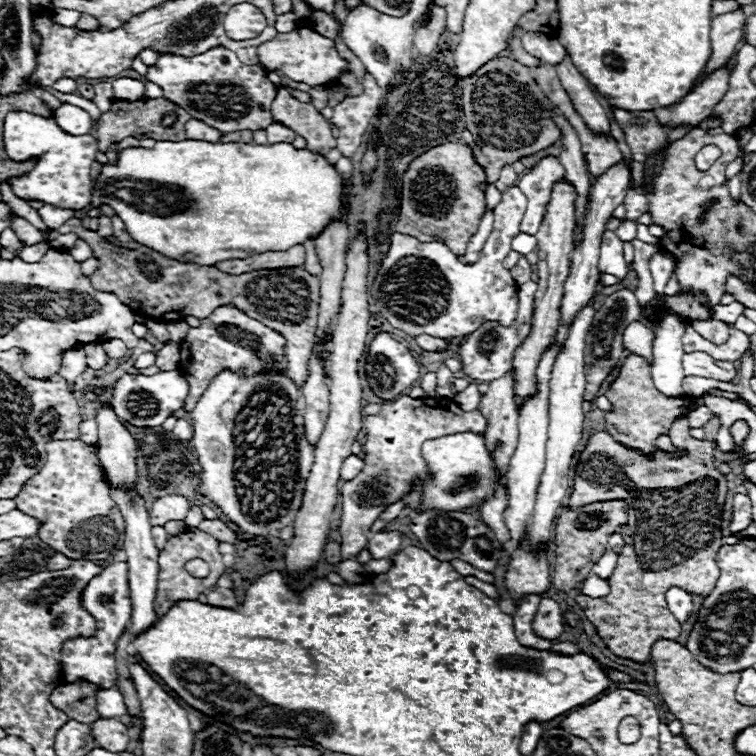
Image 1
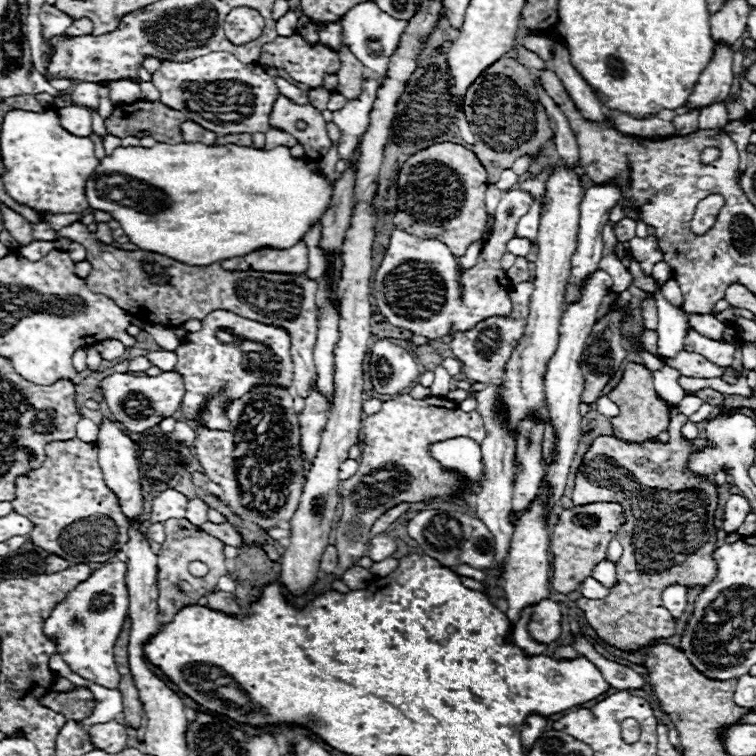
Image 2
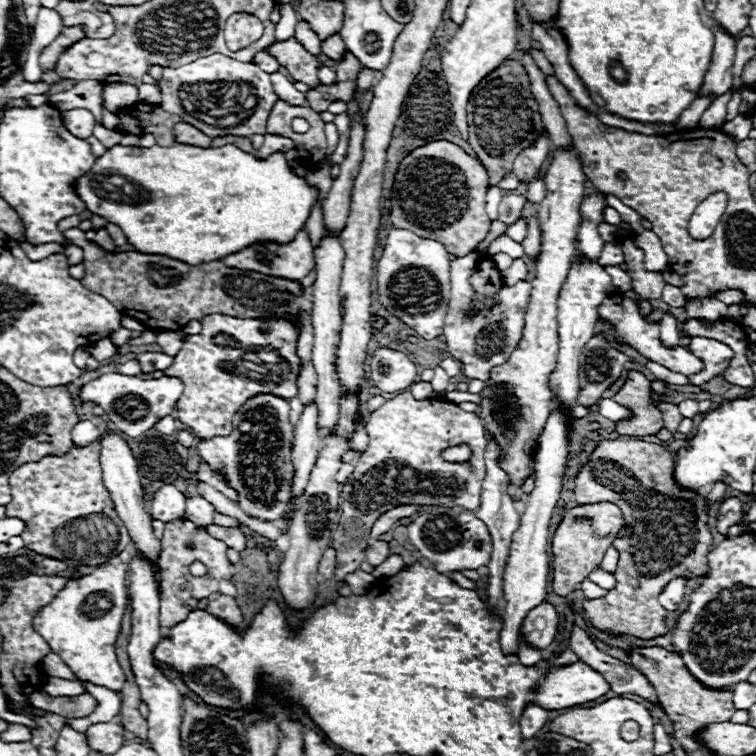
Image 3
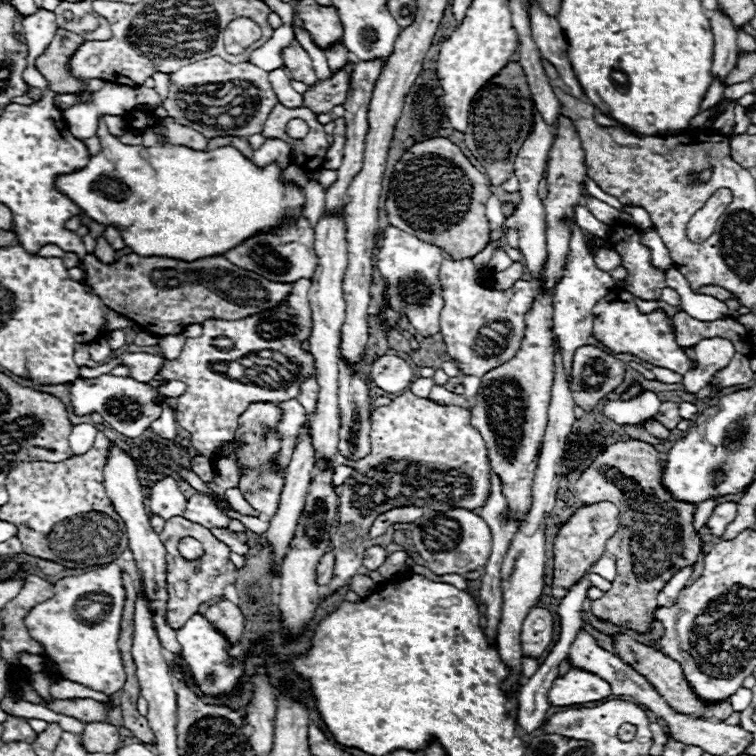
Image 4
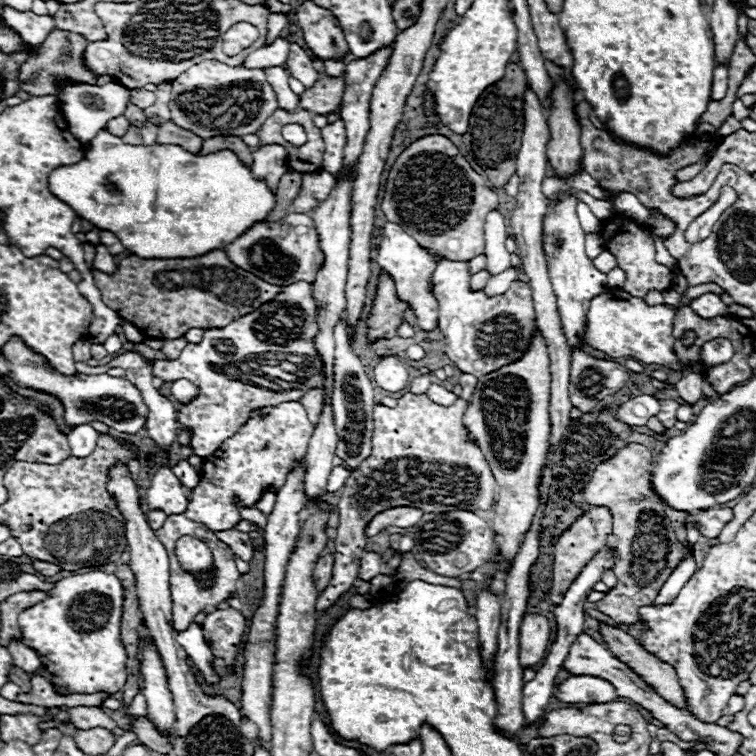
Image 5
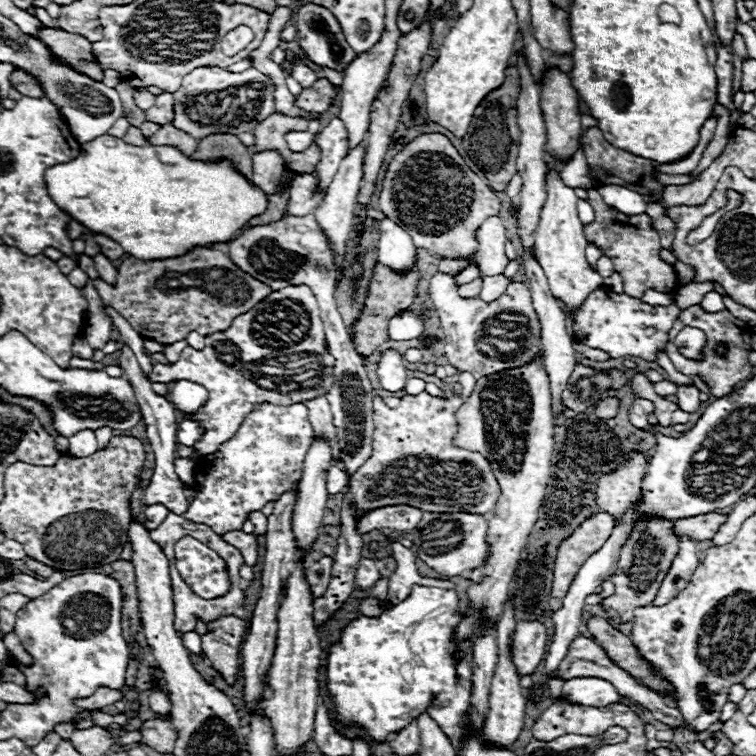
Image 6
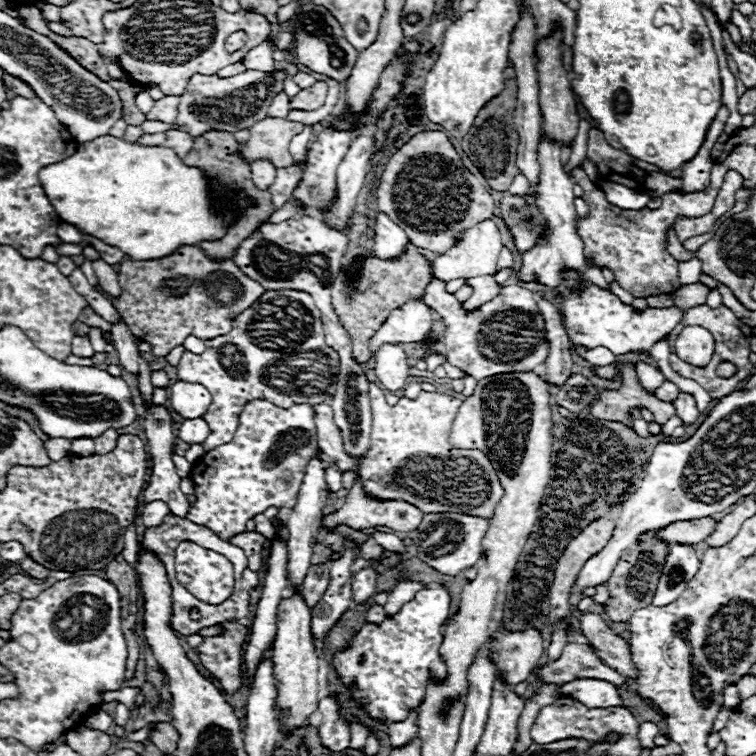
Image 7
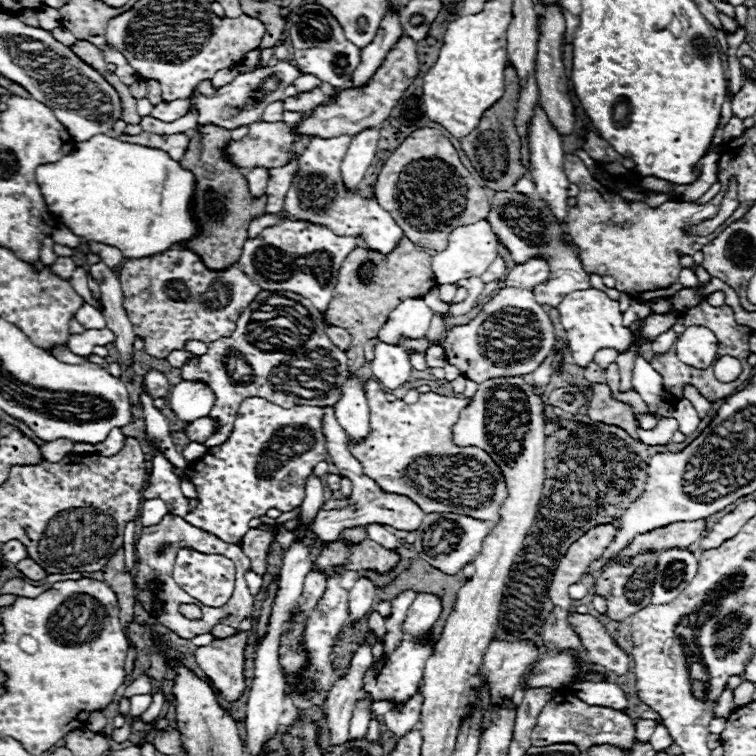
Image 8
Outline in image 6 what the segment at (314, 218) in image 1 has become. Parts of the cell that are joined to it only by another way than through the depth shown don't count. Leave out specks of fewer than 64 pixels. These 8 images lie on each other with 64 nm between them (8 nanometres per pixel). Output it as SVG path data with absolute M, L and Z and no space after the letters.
M110 134L82 144L74 160L50 166L44 172L44 182L58 208L90 232L112 238L138 260L162 260L166 256L178 256L186 252L186 248L228 242L252 216L262 214L268 204L266 194L250 186L230 160L198 162L174 146L132 146Z

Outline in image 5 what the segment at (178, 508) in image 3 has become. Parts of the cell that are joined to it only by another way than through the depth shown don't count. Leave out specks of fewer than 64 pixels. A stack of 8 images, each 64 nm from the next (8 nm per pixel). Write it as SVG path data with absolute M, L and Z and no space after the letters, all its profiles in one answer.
M164 462L158 472L154 474L150 488L144 496L148 508L162 508L168 516L170 514L182 514L188 506L188 498L184 494L184 488L180 480L174 476L172 466Z

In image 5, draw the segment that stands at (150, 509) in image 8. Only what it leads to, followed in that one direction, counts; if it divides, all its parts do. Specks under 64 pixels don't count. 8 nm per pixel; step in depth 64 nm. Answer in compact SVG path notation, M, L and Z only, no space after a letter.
M146 510L146 520L148 520L148 526L152 530L158 530L158 528L162 528L166 514L162 510Z

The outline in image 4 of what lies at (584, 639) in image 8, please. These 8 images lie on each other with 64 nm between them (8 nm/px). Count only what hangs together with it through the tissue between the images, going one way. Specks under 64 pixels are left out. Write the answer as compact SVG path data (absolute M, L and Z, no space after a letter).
M614 634L612 636L612 644L614 644L614 650L616 654L626 660L626 664L630 664L636 672L640 672L642 676L646 676L646 680L650 680L650 684L654 684L656 692L660 692L660 696L676 710L676 712L682 712L682 714L692 714L692 716L698 716L698 718L718 718L718 720L724 720L728 718L734 710L730 706L730 702L722 702L722 704L714 704L714 706L704 706L696 696L694 692L690 692L690 686L686 684L684 676L682 676L682 668L678 662L670 660L668 656L662 656L662 652L654 650L654 648L648 648L640 642L636 642L634 638L626 636L626 634Z

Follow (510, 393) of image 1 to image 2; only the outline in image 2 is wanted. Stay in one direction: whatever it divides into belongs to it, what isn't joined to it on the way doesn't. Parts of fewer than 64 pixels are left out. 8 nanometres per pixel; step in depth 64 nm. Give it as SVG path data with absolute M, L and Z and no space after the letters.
M492 384L482 392L476 392L474 398L478 402L478 412L484 418L484 426L486 426L486 440L482 442L482 458L484 458L484 480L482 480L482 488L478 492L476 498L476 516L490 528L490 532L494 534L494 570L502 572L504 570L504 562L508 556L508 548L510 548L510 540L512 540L512 532L514 532L514 522L510 518L512 512L512 490L514 490L514 450L516 450L516 438L512 434L508 434L508 430L502 426L498 414L496 414L496 390L498 386Z

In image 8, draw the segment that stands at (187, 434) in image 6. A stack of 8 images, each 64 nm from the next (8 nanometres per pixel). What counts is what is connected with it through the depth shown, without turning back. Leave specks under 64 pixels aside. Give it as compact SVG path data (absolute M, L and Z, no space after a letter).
M206 416L206 418L202 418L202 420L196 420L196 422L192 422L192 424L188 424L186 426L186 434L188 434L188 440L198 440L198 442L206 442L214 432L216 432L216 426L214 426L216 422L210 418L210 416Z

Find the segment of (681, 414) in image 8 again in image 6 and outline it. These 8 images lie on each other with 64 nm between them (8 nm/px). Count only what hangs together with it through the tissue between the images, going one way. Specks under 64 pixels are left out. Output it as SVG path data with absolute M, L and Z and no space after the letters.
M678 386L678 408L680 410L684 410L684 412L688 412L688 414L692 414L692 412L696 412L698 408L700 408L700 398L698 398L698 388L694 388L694 386Z

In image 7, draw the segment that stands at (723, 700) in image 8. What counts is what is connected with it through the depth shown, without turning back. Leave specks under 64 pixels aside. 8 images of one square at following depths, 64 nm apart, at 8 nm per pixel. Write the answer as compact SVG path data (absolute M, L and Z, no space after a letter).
M728 685L726 687L726 692L724 692L724 702L722 702L722 708L734 708L734 706L738 706L738 704L740 704L740 700L738 700L736 685Z

